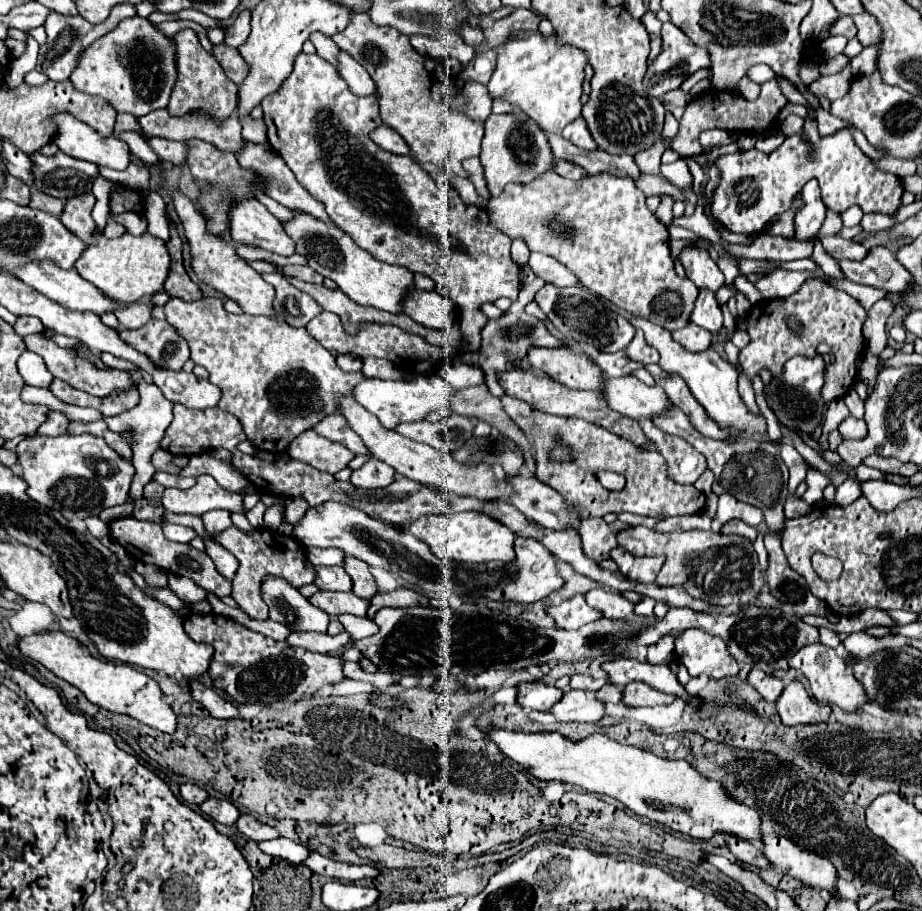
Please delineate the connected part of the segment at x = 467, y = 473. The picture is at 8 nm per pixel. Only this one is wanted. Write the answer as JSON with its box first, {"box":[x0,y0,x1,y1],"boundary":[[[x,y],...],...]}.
{"box":[336,395,512,501],"boundary":[[[348,395],[338,397],[338,409],[336,411],[342,417],[346,417],[350,427],[362,437],[364,445],[368,447],[368,451],[376,459],[388,463],[390,467],[396,469],[396,473],[402,473],[412,481],[418,481],[418,483],[424,483],[424,485],[430,485],[430,487],[436,487],[436,489],[444,489],[444,491],[450,491],[450,493],[456,493],[456,495],[472,495],[472,497],[482,499],[482,501],[496,499],[496,497],[508,499],[510,493],[512,493],[510,487],[506,485],[506,481],[494,481],[490,465],[476,465],[476,467],[462,465],[462,463],[456,463],[450,457],[450,453],[440,453],[440,451],[434,451],[432,447],[428,447],[424,443],[410,441],[408,437],[402,437],[400,433],[382,427],[382,423],[372,413],[368,413],[362,405],[358,405]]]}

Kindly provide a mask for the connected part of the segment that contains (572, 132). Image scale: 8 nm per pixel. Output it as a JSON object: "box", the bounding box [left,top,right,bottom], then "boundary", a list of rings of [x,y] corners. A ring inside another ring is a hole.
{"box":[562,117,596,151],"boundary":[[[578,117],[570,125],[566,125],[566,129],[562,131],[562,137],[572,141],[574,145],[578,145],[582,149],[588,149],[588,151],[596,149],[596,143],[594,143],[594,139],[592,139],[592,135],[588,131],[588,125],[586,125],[584,117]]]}

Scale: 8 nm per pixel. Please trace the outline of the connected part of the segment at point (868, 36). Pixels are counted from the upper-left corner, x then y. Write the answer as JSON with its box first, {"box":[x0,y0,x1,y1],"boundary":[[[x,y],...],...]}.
{"box":[852,12,882,47],"boundary":[[[863,12],[858,13],[852,17],[854,23],[856,23],[856,29],[858,29],[858,41],[866,47],[866,45],[878,45],[880,43],[880,37],[882,29],[880,25],[870,13]]]}

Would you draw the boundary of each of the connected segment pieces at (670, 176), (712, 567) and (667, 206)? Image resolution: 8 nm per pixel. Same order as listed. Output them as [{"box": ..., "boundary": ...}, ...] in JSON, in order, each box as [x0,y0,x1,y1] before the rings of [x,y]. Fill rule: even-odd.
[{"box":[662,161,698,207],"boundary":[[[676,161],[676,163],[670,163],[670,165],[662,165],[662,175],[670,181],[670,183],[674,183],[674,185],[678,185],[678,189],[682,189],[682,193],[684,193],[684,197],[686,197],[686,203],[690,203],[690,205],[694,205],[696,207],[696,203],[698,203],[698,197],[696,197],[696,193],[694,193],[694,185],[692,185],[692,173],[690,173],[690,169],[688,169],[688,165],[686,165],[686,161]]]},{"box":[616,525,766,605],"boundary":[[[644,525],[628,527],[616,533],[618,547],[638,557],[664,555],[666,563],[656,575],[654,583],[662,587],[682,587],[694,599],[708,601],[712,605],[748,605],[756,601],[760,587],[766,583],[762,567],[758,563],[752,541],[738,535],[722,535],[714,531],[676,531],[654,533]]]},{"box":[656,197,674,225],"boundary":[[[660,197],[660,207],[656,209],[656,217],[658,217],[664,225],[670,225],[672,205],[674,205],[674,197]]]}]

